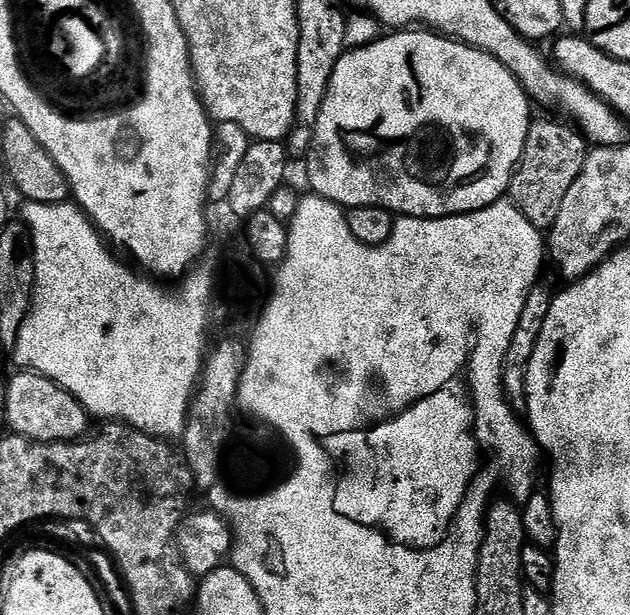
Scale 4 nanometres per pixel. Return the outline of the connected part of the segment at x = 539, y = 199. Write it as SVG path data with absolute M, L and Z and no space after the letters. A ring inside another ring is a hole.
M540 120L529 123L526 134L526 146L522 146L522 158L512 175L512 181L508 187L507 195L522 214L536 228L551 230L558 218L558 210L562 210L562 202L569 192L570 186L574 186L574 178L582 174L582 166L586 162L590 151L589 141L583 132L577 130L571 123L559 124L556 120Z

